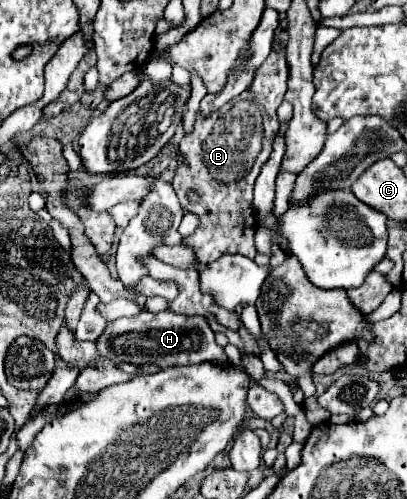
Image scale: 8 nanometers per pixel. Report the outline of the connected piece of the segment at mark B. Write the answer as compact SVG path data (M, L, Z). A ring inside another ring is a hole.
M286 31L274 37L282 43L282 49L272 49L268 59L258 67L252 87L232 103L226 103L210 119L196 119L194 131L180 141L180 153L186 157L188 165L178 165L180 169L172 185L182 207L200 217L200 227L194 235L186 237L184 245L190 245L202 263L220 259L224 253L240 253L250 259L256 255L254 233L244 231L254 225L252 189L260 167L272 153L272 143L278 133L276 109L284 99L290 75L286 63ZM188 191L196 191L200 199L192 203Z

